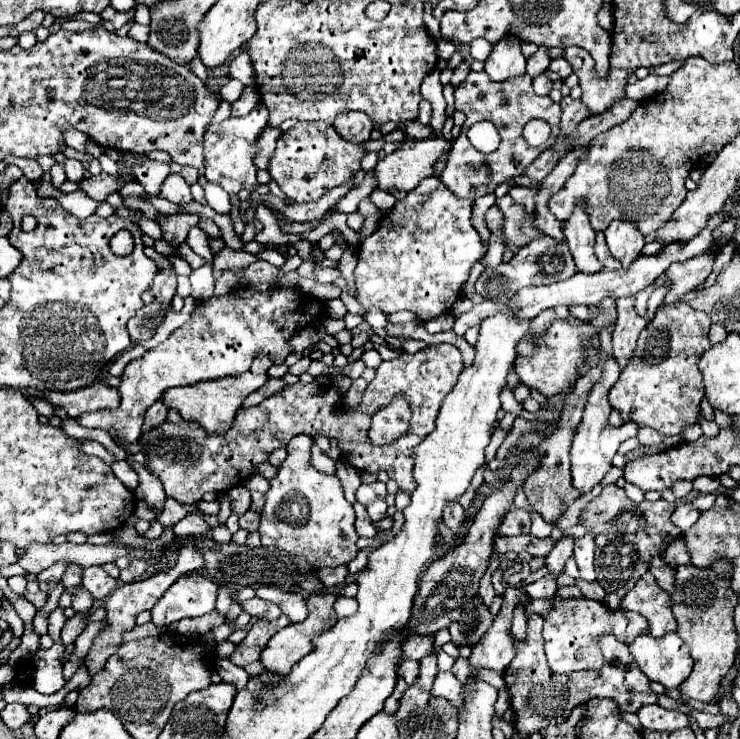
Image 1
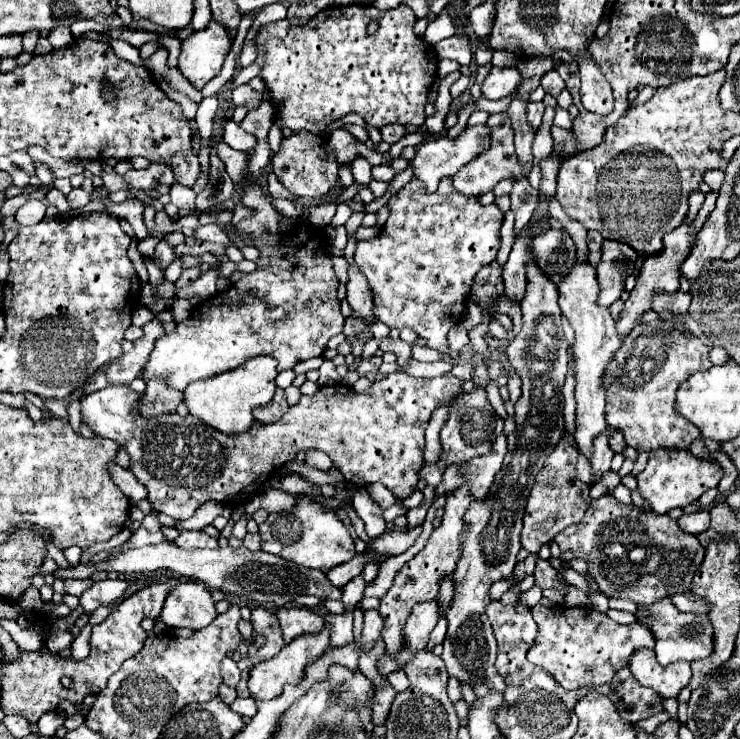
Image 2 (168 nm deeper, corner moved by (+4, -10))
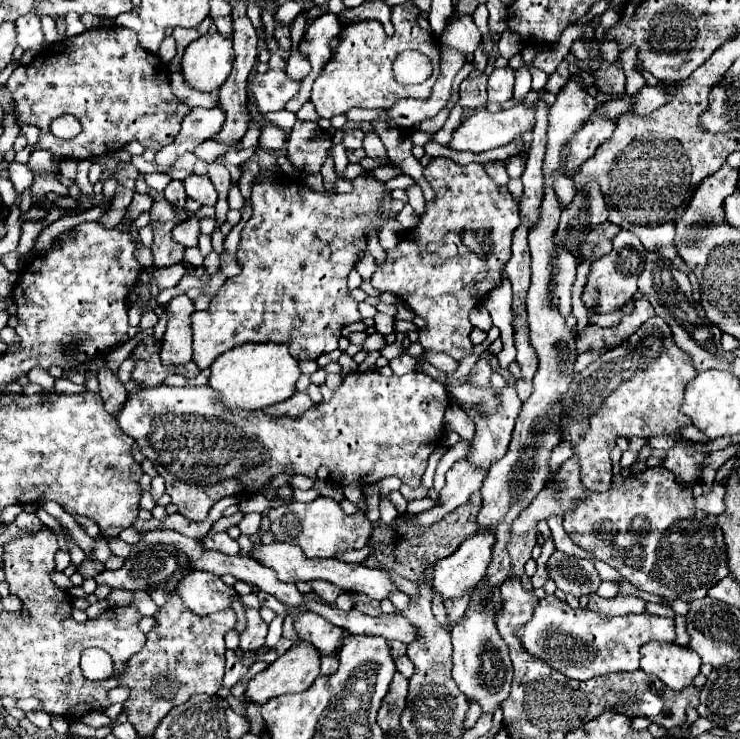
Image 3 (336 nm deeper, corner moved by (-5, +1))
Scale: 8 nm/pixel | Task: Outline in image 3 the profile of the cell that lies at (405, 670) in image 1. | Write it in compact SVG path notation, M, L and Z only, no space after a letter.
M404 655L404 657L398 657L396 661L396 669L406 677L406 679L410 679L412 677L412 673L414 673L414 663Z

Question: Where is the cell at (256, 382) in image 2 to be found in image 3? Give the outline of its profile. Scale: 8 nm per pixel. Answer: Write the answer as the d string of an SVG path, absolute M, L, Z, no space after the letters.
M246 343L228 353L222 353L210 365L208 385L220 395L226 409L256 411L280 403L294 393L296 379L300 377L298 361L290 355L288 345L282 343Z

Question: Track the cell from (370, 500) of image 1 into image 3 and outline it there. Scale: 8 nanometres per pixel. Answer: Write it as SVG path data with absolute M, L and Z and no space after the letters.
M380 501L380 521L388 525L388 523L392 523L396 517L398 517L396 507L394 507L390 501Z

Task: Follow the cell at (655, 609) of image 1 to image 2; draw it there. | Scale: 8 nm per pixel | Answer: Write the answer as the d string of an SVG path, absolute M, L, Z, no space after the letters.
M661 600L659 604L653 604L653 606L641 606L635 616L639 622L645 622L655 632L655 638L657 638L655 654L659 664L663 666L677 660L685 660L685 662L703 660L713 652L713 626L707 614L693 614L693 612L685 614L685 612L679 612L671 600Z

